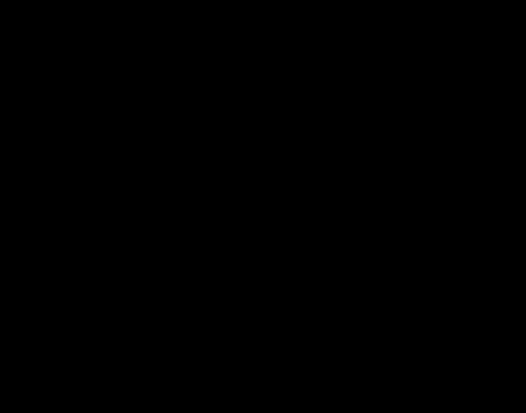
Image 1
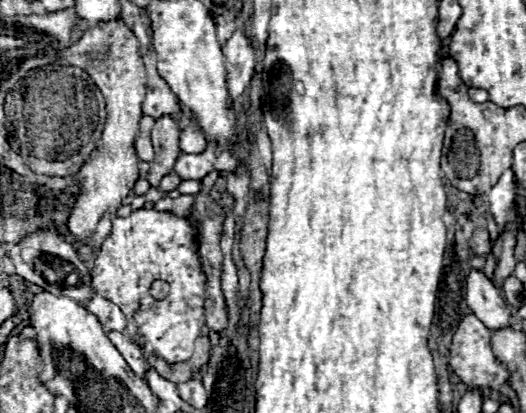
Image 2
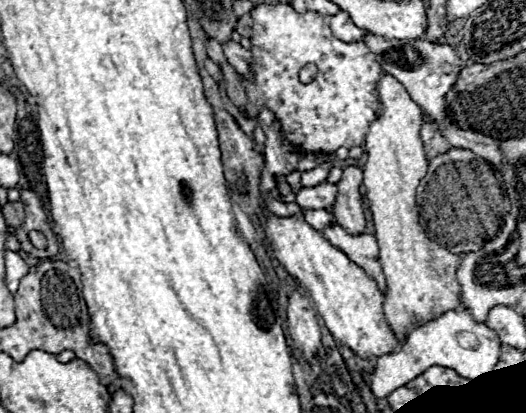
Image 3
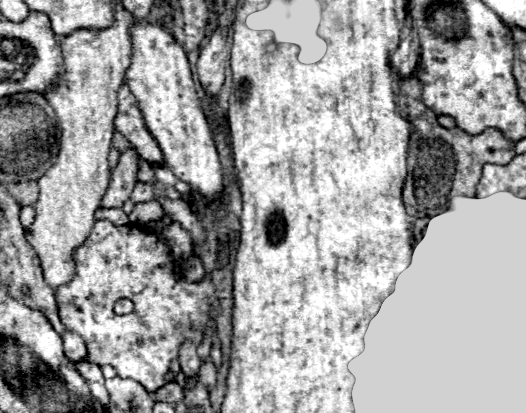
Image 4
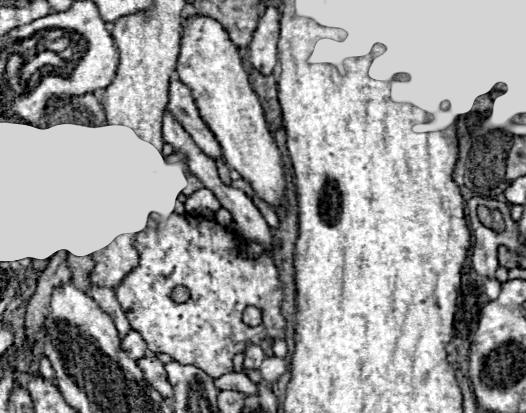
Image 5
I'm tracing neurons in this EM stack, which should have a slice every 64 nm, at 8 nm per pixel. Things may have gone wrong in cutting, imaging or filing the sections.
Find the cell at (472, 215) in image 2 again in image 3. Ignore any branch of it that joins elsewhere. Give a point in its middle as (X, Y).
(35, 218)

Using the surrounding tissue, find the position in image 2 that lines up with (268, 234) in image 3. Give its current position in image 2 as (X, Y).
(247, 147)

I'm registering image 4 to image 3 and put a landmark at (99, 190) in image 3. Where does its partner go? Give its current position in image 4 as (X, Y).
(359, 265)

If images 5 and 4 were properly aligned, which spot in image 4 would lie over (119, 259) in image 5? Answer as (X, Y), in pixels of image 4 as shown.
(63, 268)

